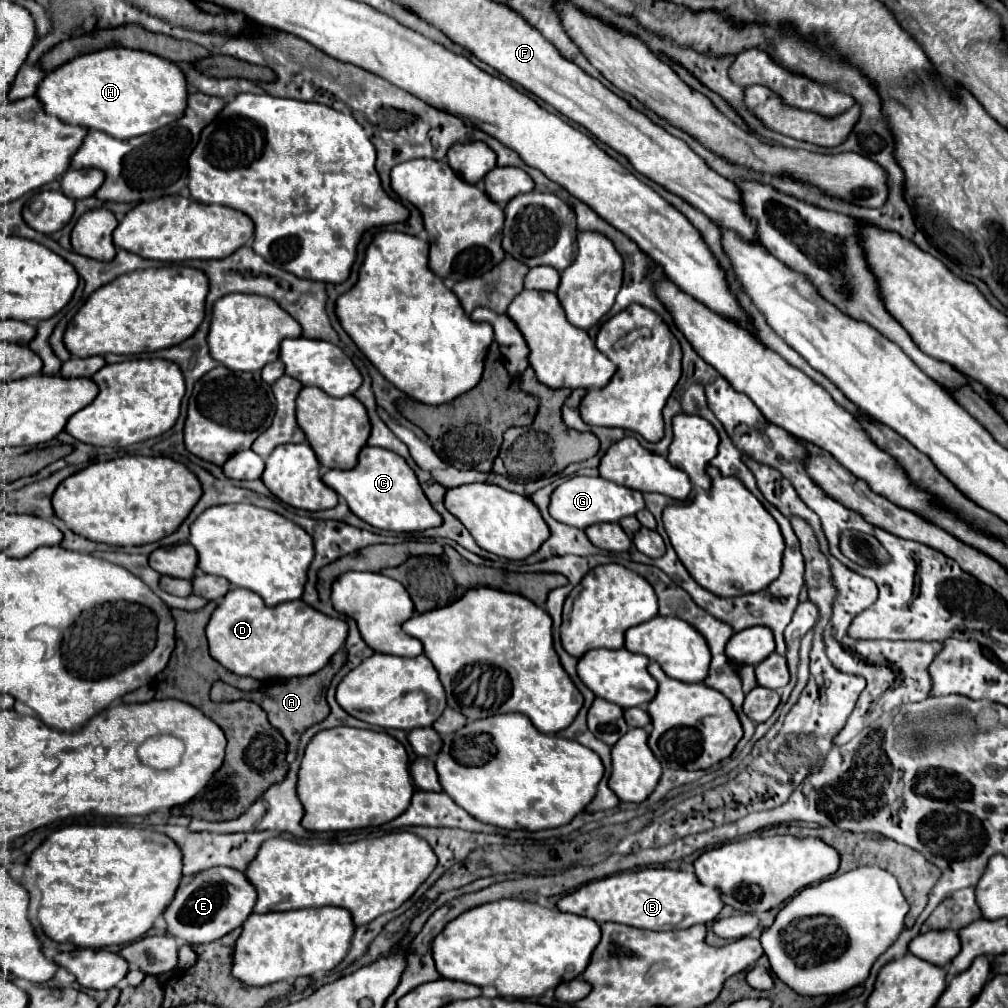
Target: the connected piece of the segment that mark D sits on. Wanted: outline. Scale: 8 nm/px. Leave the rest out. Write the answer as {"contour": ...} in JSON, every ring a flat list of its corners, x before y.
{"contour":[[235,587,219,601,205,635,211,657,231,673,261,681,289,679,313,675,325,667,347,637,347,623,315,611,301,599,267,607,257,593]]}

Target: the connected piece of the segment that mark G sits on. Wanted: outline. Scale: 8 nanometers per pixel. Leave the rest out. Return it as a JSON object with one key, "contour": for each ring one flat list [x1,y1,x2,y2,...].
{"contour":[[571,477,569,481,561,483,553,491,551,503,549,503,549,513,559,523,569,523,571,527,587,529,589,525,595,525,595,523,615,523,623,517,635,515,643,507,645,507,645,501,639,491,621,487,621,485,605,481,601,477]]}

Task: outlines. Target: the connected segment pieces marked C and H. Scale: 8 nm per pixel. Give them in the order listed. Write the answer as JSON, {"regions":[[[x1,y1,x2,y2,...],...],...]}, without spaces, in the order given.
{"regions":[[[363,447,359,453,359,463,353,469,331,469,321,479,327,487,331,487,339,497,347,501,349,509,359,519,373,525,375,529,423,531,429,527,437,527,443,521,441,515,437,515,437,511,429,505,415,473,405,463,405,459,389,449]],[[109,47,109,49,79,55,59,65,55,71,45,75,35,95,37,99,41,99,45,113,61,119,63,123,73,123,85,129,103,131,115,139,131,139,131,137,151,133,159,127,165,127,183,115,185,101,187,101,187,81,185,75,167,59,151,55,147,51]]]}

